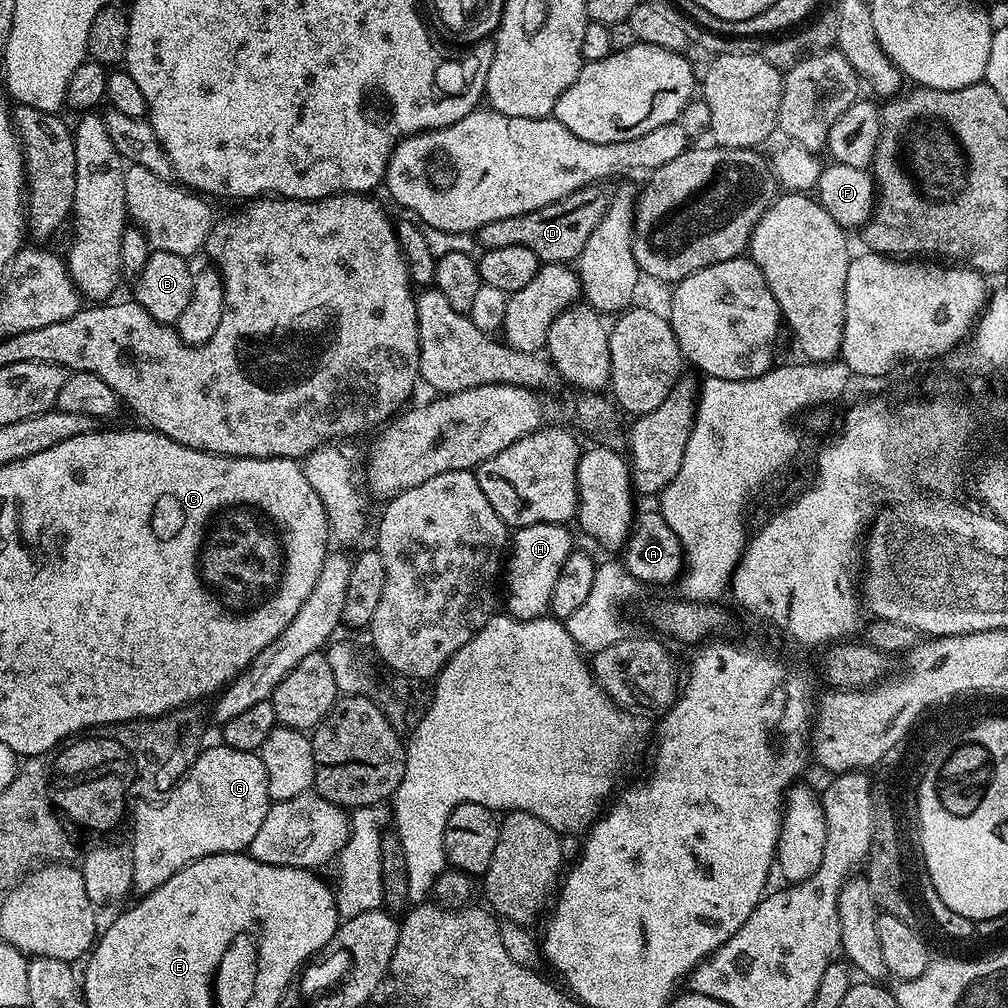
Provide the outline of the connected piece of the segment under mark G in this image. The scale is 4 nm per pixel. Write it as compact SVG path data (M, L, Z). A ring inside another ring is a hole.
M220 742L217 743L217 748L205 747L184 779L163 799L159 802L140 802L137 805L136 813L135 808L131 813L130 855L134 858L132 887L137 893L143 894L153 892L162 886L162 882L166 882L166 878L178 874L178 870L198 858L223 852L244 852L248 844L254 842L254 834L258 834L262 818L266 818L270 807L266 766L259 754L234 750Z

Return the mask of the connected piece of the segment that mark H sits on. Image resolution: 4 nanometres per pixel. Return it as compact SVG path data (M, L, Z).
M535 524L515 529L510 536L510 551L506 556L507 615L519 620L533 620L551 609L554 582L571 552L572 532L568 524Z

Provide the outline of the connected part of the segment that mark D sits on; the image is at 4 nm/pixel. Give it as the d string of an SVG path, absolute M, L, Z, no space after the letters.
M592 184L550 206L542 206L533 212L510 218L498 218L498 222L486 222L486 226L478 230L481 249L526 246L526 250L534 250L536 257L543 263L571 265L580 259L590 234L594 234L598 222L602 222L606 214L610 196L602 189L600 184Z

